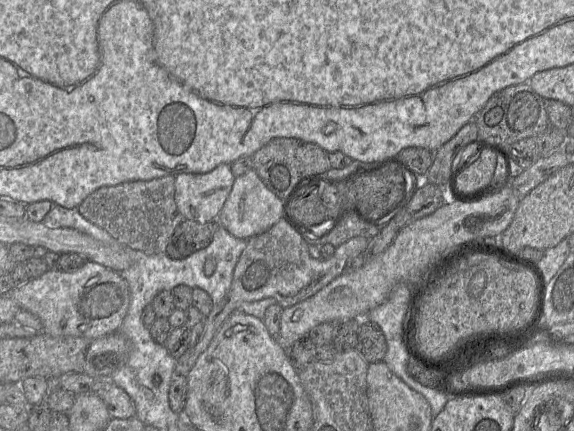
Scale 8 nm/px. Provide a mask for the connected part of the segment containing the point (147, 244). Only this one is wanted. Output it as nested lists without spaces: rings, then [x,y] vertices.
[[[173,175],[100,187],[77,209],[86,220],[104,229],[121,245],[146,254],[165,253],[169,239],[184,220],[175,203]]]

